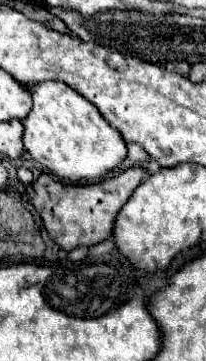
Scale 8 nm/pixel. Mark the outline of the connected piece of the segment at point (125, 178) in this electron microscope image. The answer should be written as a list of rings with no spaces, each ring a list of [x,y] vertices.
[[[129,168],[119,176],[101,180],[89,186],[71,186],[63,184],[51,174],[41,174],[33,184],[27,184],[27,198],[35,206],[37,214],[43,220],[43,226],[51,240],[59,244],[63,250],[73,250],[77,246],[95,246],[113,234],[113,222],[121,210],[121,206],[129,200],[141,180],[147,178],[143,168]]]

